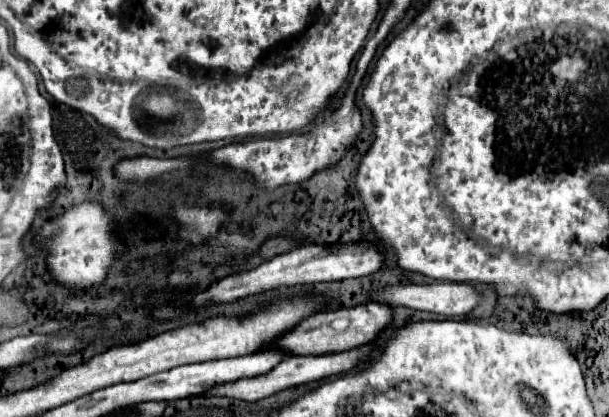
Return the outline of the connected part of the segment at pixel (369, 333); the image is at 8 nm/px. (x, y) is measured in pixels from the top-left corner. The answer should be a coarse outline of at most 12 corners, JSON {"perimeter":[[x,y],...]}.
{"perimeter":[[369,301],[317,313],[275,347],[323,355],[371,343],[393,307]]}

